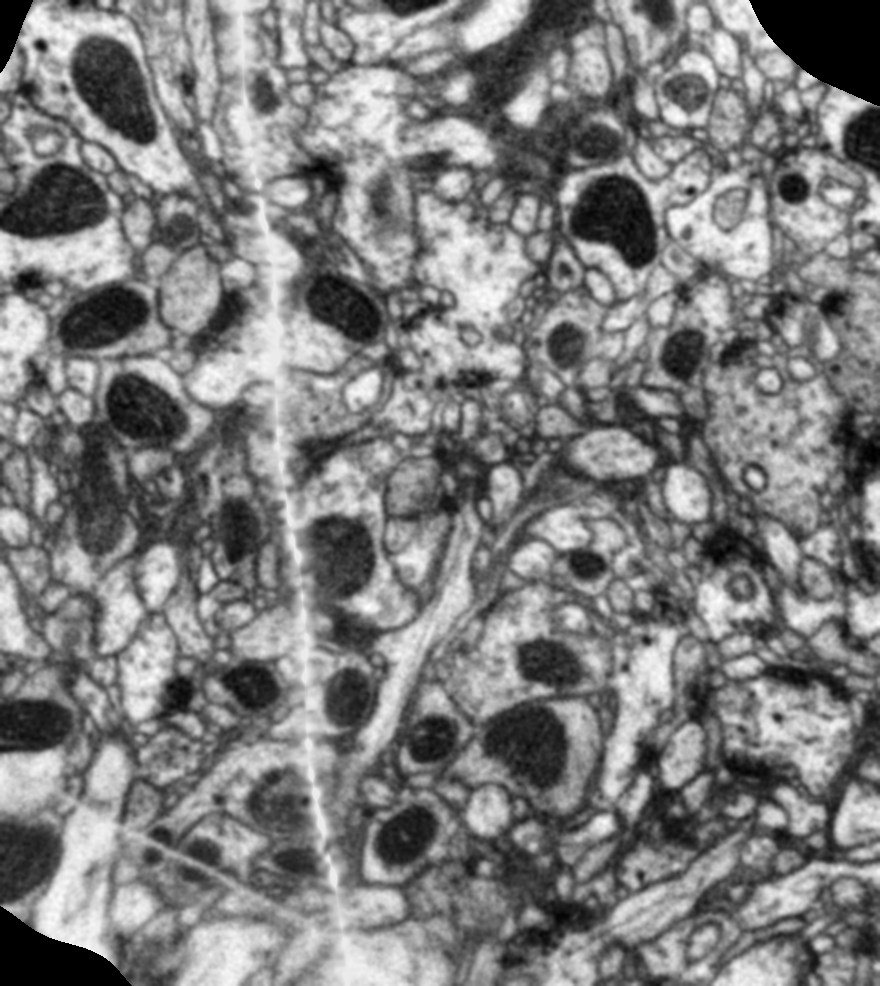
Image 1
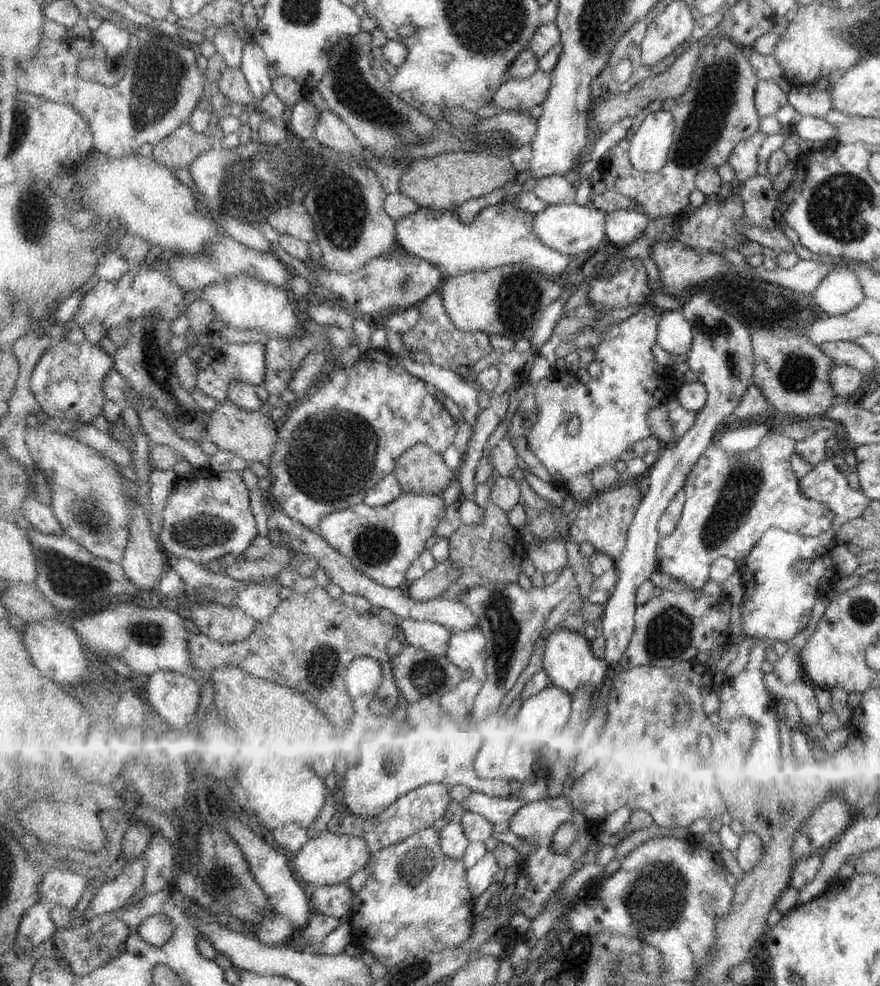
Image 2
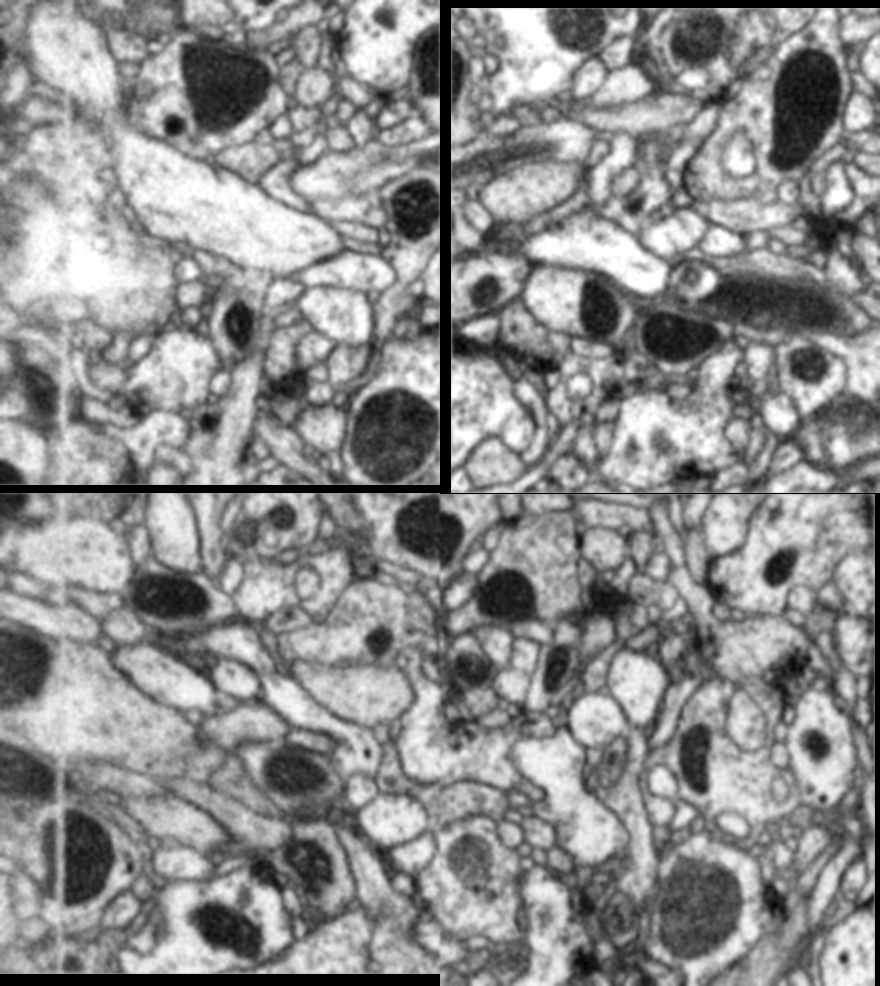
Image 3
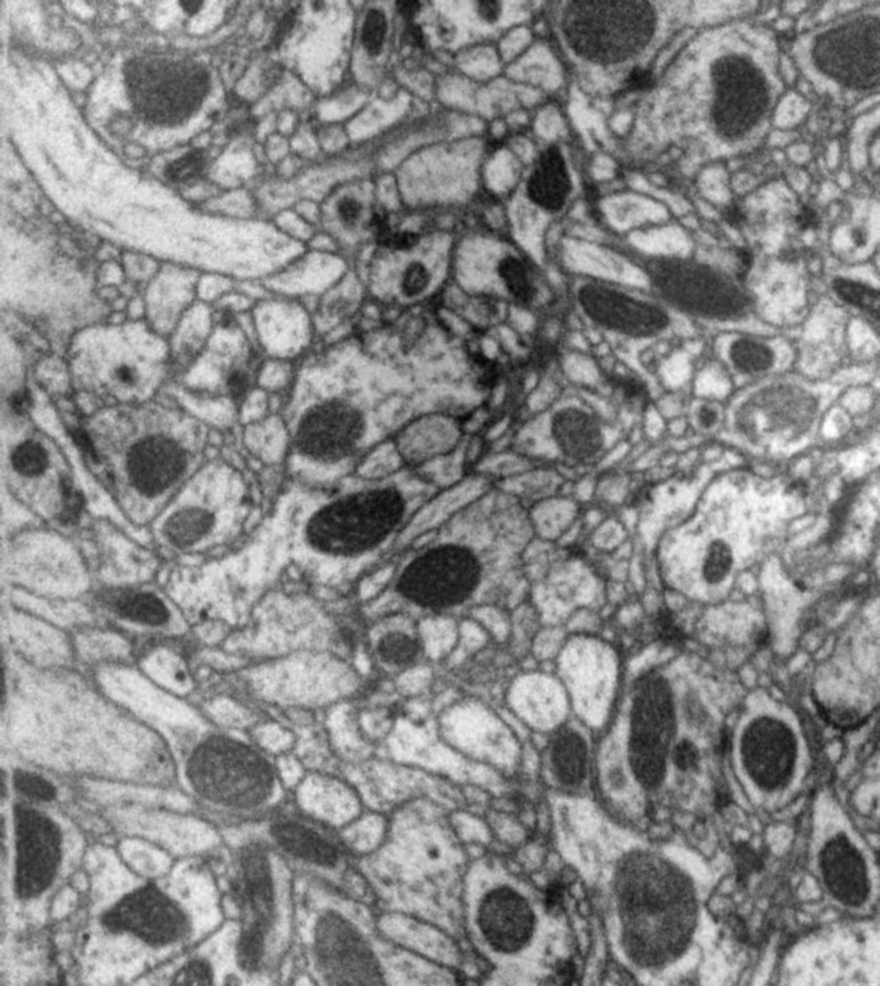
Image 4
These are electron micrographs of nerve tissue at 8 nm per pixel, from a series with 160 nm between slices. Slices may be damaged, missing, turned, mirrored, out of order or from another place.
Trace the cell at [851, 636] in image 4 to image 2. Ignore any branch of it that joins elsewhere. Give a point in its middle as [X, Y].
[837, 652]

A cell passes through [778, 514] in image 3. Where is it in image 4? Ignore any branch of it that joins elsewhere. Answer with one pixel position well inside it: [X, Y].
[741, 517]

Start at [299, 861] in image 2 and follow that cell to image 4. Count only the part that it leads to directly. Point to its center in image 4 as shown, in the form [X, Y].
[329, 801]

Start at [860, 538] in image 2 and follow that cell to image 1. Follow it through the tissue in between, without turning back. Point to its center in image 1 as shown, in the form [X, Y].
[731, 120]

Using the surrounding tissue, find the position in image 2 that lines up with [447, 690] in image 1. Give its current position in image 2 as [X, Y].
[265, 613]

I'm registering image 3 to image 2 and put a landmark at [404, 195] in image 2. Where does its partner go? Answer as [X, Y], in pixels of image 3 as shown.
[491, 204]

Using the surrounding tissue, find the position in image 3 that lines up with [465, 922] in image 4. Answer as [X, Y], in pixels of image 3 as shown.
[508, 926]

